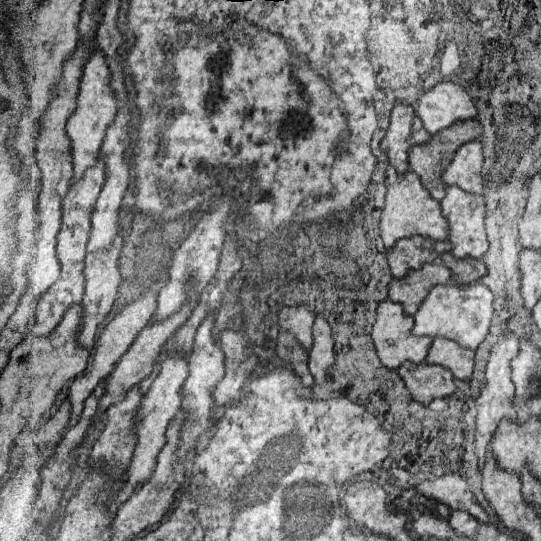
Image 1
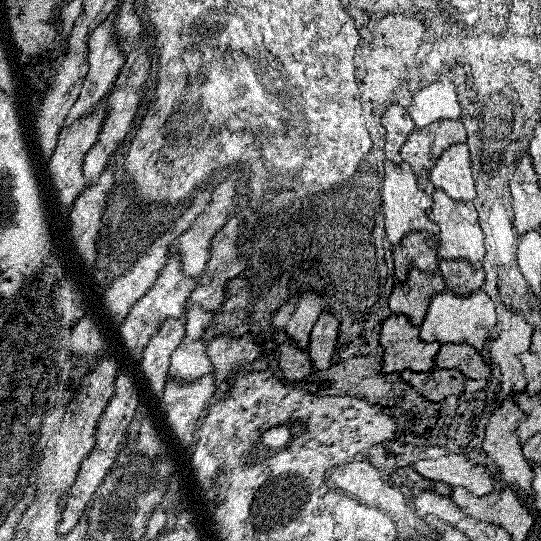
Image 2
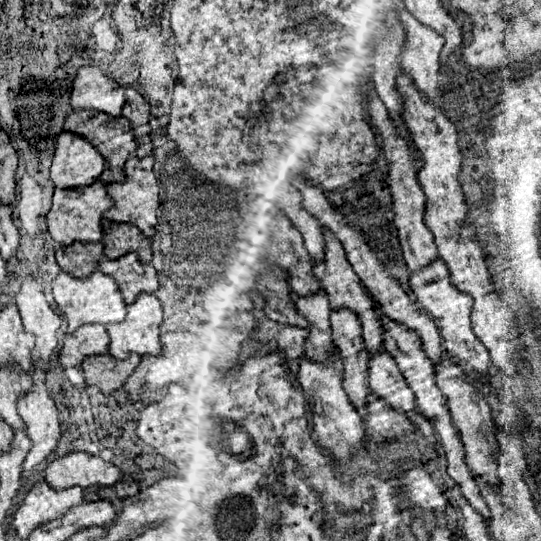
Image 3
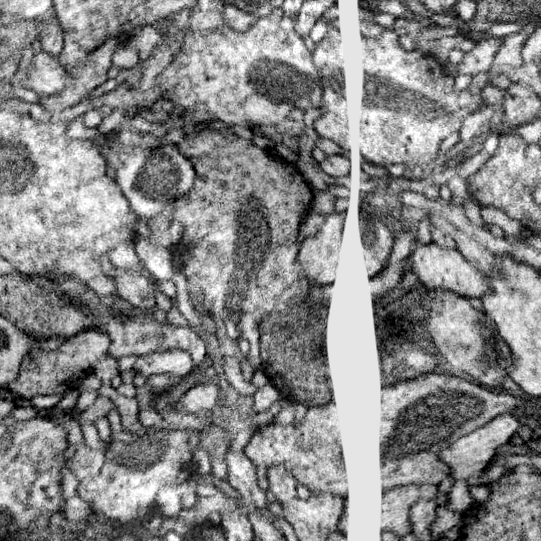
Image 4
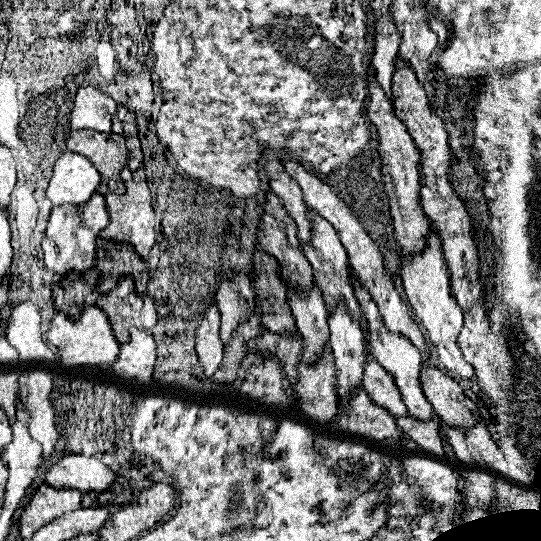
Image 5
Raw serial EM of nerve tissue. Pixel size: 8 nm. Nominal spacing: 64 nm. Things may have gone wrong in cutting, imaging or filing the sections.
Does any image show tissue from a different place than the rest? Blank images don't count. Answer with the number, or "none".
4

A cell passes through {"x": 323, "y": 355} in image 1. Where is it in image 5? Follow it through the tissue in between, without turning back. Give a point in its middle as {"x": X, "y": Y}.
{"x": 209, "y": 351}

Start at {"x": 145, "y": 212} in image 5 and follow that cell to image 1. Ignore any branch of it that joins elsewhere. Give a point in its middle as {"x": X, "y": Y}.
{"x": 410, "y": 212}

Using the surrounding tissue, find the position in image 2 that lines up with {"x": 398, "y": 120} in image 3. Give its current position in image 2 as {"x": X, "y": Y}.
{"x": 125, "y": 108}

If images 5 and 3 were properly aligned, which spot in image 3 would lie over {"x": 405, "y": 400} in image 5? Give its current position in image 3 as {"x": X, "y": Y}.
{"x": 409, "y": 386}

